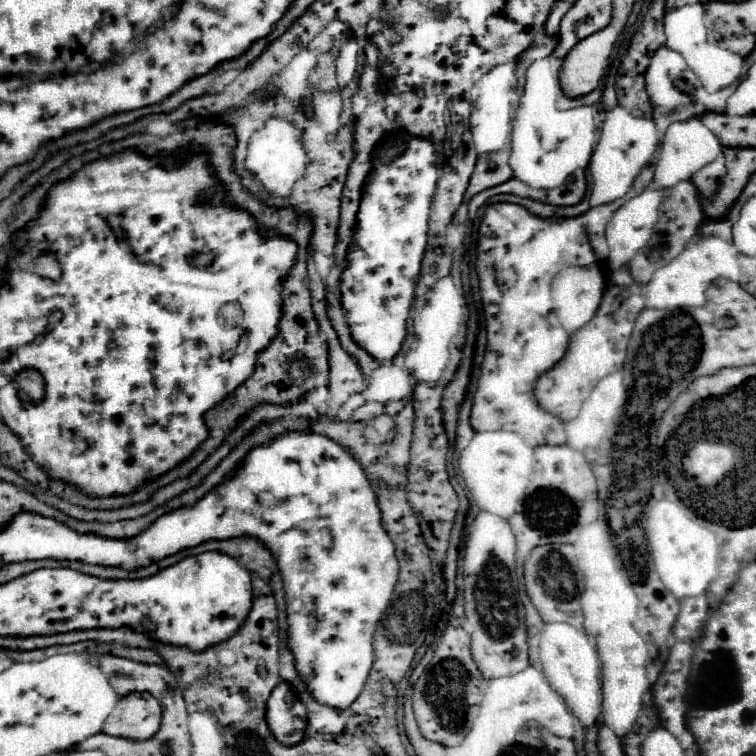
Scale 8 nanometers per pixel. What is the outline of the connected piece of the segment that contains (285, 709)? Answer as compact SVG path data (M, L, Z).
M286 681L272 689L266 703L266 721L282 745L298 745L302 741L306 731L306 707Z

